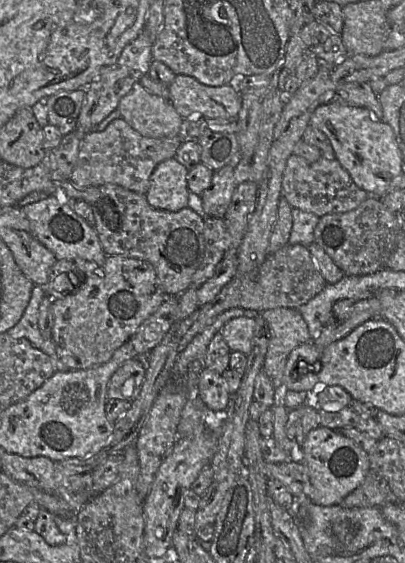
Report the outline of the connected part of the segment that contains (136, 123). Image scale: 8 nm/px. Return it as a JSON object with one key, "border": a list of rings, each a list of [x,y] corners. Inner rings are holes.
{"border":[[[135,83],[118,104],[121,117],[138,133],[148,138],[182,136],[185,120],[167,99],[150,93]]]}

